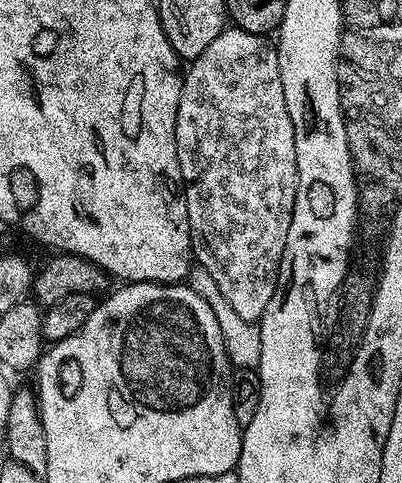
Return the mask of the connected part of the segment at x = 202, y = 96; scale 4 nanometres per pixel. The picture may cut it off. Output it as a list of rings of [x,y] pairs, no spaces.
[[[233,25],[227,26],[226,30],[220,33],[220,37],[216,37],[216,41],[212,41],[212,45],[208,45],[208,49],[204,49],[204,53],[200,53],[200,57],[196,57],[185,68],[180,105],[176,113],[176,157],[180,161],[182,170],[182,185],[188,209],[193,258],[197,266],[206,270],[213,281],[216,281],[216,286],[223,294],[224,301],[232,306],[237,316],[242,317],[248,323],[257,324],[261,320],[264,309],[268,309],[268,301],[272,301],[272,293],[276,293],[278,288],[280,261],[288,245],[288,225],[292,225],[292,209],[296,201],[296,185],[298,184],[296,137],[292,117],[284,101],[284,89],[280,85],[278,49],[267,36],[248,33]]]

